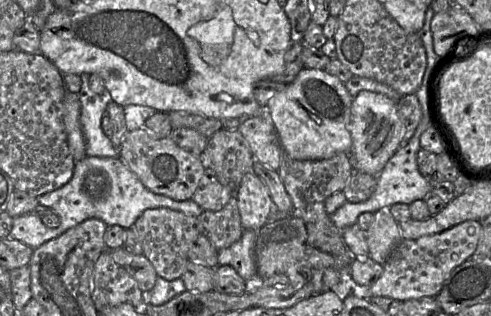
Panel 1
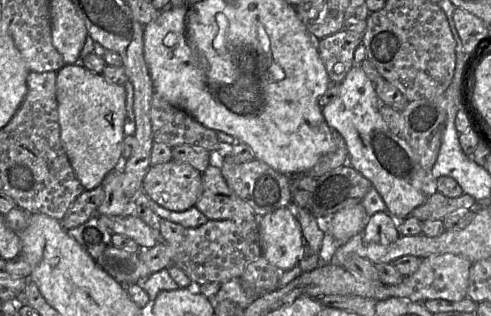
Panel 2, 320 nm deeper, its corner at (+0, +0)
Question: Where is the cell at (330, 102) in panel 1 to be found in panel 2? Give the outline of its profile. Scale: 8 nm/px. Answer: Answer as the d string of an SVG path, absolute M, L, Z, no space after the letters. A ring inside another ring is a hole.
M354 65L340 82L337 98L322 107L322 114L331 130L336 130L343 137L348 151L348 164L372 183L385 202L387 213L400 222L437 192L437 182L431 171L421 167L417 155L408 143L390 131L380 114L383 105L385 104L377 97L372 81L367 78L360 66Z

